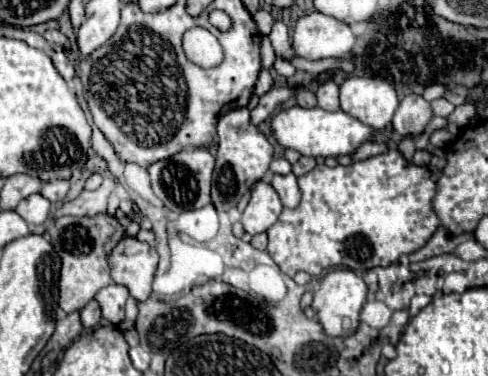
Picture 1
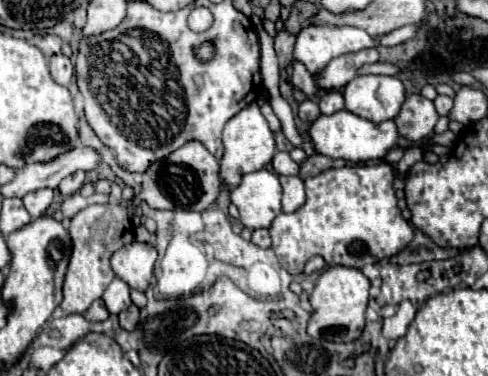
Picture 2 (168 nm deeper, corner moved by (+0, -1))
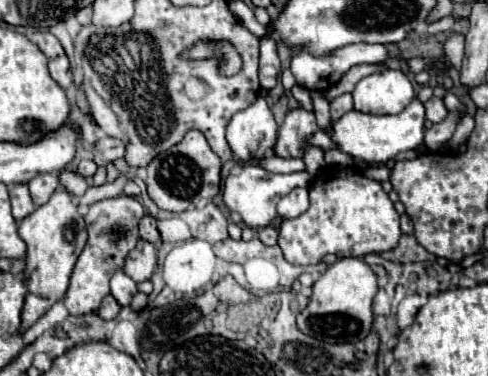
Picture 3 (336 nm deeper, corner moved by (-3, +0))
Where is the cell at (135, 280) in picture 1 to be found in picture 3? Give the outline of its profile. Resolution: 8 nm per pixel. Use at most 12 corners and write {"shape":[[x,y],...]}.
{"shape":[[141,239],[123,271],[135,283],[151,279],[157,249]]}

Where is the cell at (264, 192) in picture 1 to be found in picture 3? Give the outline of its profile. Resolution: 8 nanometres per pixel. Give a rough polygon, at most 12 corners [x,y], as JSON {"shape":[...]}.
{"shape":[[257,163],[229,173],[223,203],[251,229],[277,217],[277,203],[309,187],[307,171],[275,175]]}

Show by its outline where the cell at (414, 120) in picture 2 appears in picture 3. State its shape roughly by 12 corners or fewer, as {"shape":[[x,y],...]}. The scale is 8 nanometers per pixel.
{"shape":[[431,97],[425,103],[427,119],[439,123],[447,117],[443,99]]}

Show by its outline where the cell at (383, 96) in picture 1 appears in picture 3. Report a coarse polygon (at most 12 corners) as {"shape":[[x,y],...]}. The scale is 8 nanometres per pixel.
{"shape":[[389,67],[363,77],[355,109],[373,115],[403,111],[415,89]]}

